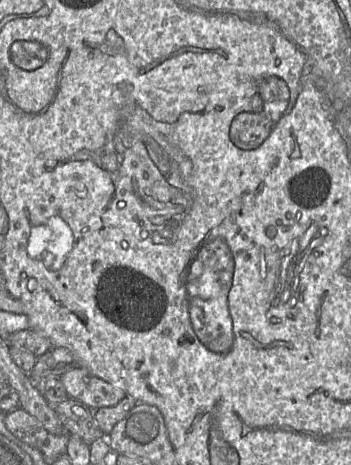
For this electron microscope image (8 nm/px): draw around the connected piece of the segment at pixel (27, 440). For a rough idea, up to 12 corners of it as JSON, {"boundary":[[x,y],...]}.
{"boundary":[[20,406],[6,414],[7,429],[40,448],[49,432]]}

